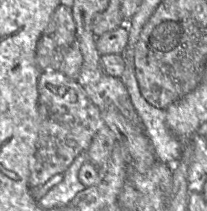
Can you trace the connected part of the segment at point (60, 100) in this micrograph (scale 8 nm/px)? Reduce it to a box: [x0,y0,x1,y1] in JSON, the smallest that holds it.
[30,70,105,190]

